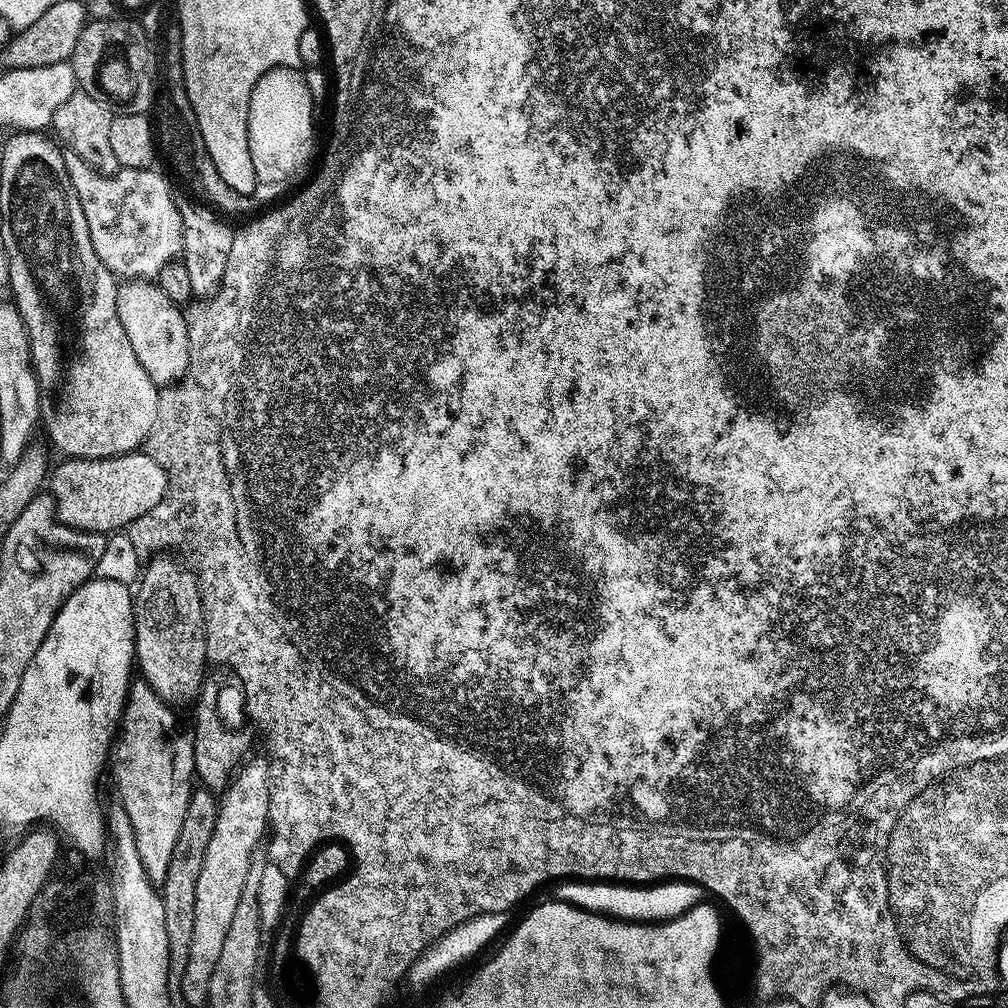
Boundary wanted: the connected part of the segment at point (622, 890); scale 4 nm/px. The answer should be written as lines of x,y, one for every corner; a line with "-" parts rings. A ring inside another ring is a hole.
594,880
591,882
568,882
564,886
565,888
558,892
559,899
564,903
564,908
572,908
572,912
580,912
583,916
596,916
596,920
608,920
608,924
625,924
628,928
668,928
668,924
680,924
680,920
684,920
684,910
674,910
672,912
672,903
675,900
688,906
695,903
707,904
710,900
709,893
703,890
697,891
697,896
688,892
689,885
684,882
677,883
673,887
668,882
656,882
651,886
629,886
624,882

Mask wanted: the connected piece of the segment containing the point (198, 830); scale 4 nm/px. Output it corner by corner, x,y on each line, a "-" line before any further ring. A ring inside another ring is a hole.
205,788
193,789
190,802
187,803
185,821
182,822
181,833
177,845
174,846
173,857
166,878
160,885
163,898
163,910
166,911
168,959
168,991
179,993
180,983
184,978
186,964
189,962
190,942
194,934
194,905
197,897
198,874
201,873
202,859
205,858
207,846
217,821
219,801
213,791

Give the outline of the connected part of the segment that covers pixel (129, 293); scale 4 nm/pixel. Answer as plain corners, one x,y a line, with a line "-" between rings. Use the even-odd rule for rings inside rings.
127,280
117,285
115,310
135,357
157,387
165,388
184,376
189,364
189,336
185,313
153,281

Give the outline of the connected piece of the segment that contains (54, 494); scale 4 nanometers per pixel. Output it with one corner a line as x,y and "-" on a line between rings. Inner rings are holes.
144,450
110,458
61,461
50,472
50,495
56,503
56,519
78,530
111,534
119,528
127,529
138,517
164,501
168,489
168,476

